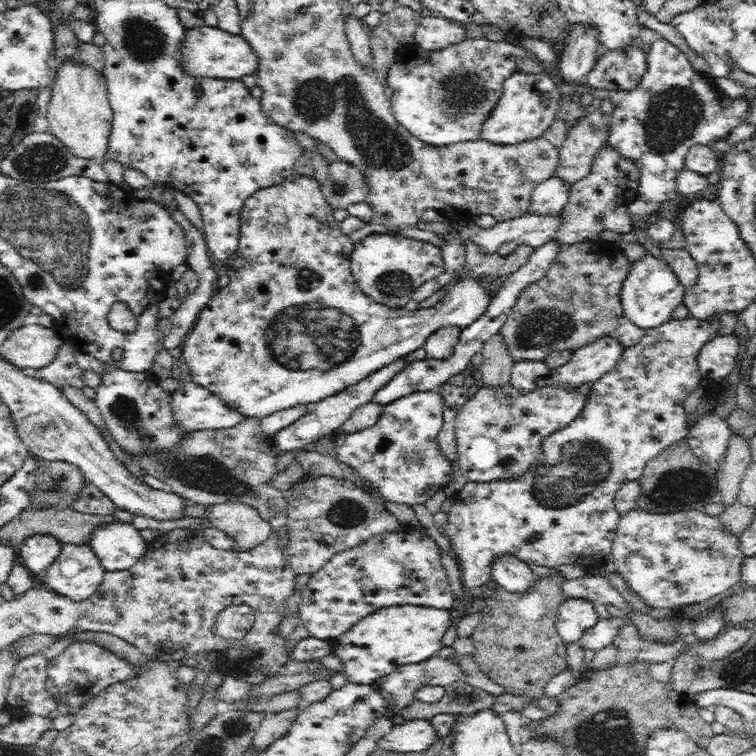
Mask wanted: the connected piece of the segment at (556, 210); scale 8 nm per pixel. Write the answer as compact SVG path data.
M556 177L540 183L528 200L528 214L540 217L558 217L568 200L569 186Z

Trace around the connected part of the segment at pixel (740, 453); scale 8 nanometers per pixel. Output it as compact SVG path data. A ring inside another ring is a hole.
M732 429L723 453L723 460L717 469L718 483L720 483L719 494L725 505L730 505L737 498L739 479L750 462L749 440L740 433L734 433Z

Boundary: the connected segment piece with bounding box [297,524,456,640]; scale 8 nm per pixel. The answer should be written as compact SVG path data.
M398 524L396 530L380 532L370 536L362 544L336 552L328 558L328 562L310 575L308 583L301 588L298 620L308 630L308 637L325 640L342 634L362 616L377 611L380 607L395 605L416 605L449 611L455 606L456 599L452 595L446 570L442 565L442 551L437 542L428 536L429 532L419 530L418 527Z

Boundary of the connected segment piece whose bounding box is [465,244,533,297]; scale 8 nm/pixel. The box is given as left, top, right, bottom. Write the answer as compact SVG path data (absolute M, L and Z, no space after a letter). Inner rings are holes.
M467 244L467 270L469 277L478 281L484 293L493 297L504 281L516 272L530 256L530 246L519 246L512 254L501 257L498 253L484 255L474 244Z

